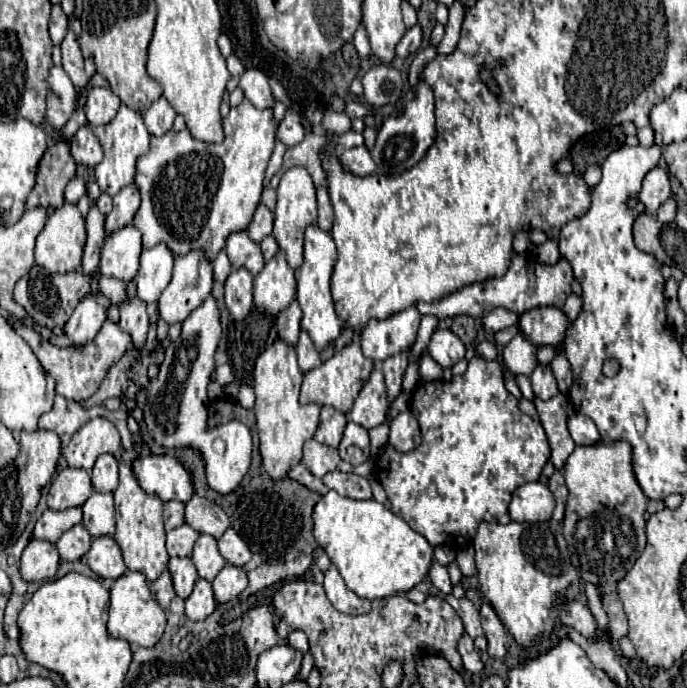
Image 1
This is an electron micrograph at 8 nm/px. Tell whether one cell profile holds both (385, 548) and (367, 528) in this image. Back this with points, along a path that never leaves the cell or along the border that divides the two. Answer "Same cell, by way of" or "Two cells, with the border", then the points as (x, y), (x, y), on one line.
Same cell, by way of (373, 543)

